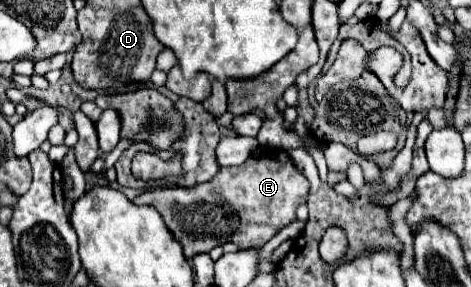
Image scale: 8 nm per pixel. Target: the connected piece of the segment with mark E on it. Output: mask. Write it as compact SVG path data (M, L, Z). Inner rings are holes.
M259 146L253 156L241 164L223 168L227 180L217 184L217 176L205 184L193 188L155 188L139 194L135 204L151 204L163 216L167 228L183 246L183 254L193 258L199 252L209 252L211 248L233 242L241 250L259 248L269 242L277 232L293 222L295 210L299 204L307 202L309 182L297 168L283 148ZM283 160L283 166L281 166ZM195 236L205 236L195 240Z

